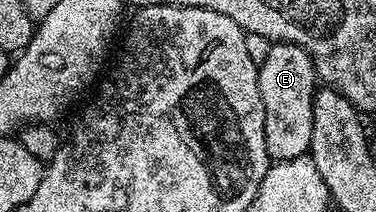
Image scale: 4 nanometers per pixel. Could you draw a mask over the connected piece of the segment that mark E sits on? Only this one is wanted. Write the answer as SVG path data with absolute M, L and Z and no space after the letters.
M276 42L258 65L260 93L264 107L266 150L273 161L298 158L308 152L310 130L314 126L312 97L318 87L318 73L311 54L297 44Z

